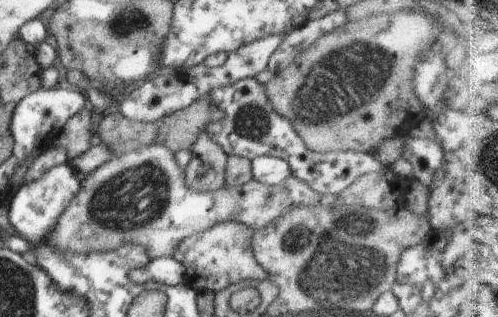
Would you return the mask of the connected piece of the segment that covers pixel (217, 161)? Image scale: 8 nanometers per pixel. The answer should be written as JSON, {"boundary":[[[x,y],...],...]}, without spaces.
{"boundary":[[[203,131],[190,150],[192,158],[184,168],[187,186],[201,192],[221,190],[228,159],[222,146],[209,133]]]}

